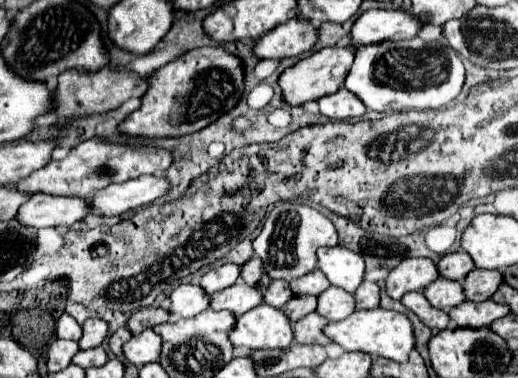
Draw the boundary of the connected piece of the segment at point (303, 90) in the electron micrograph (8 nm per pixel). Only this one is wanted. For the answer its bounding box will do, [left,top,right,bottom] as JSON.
[279,44,355,106]

